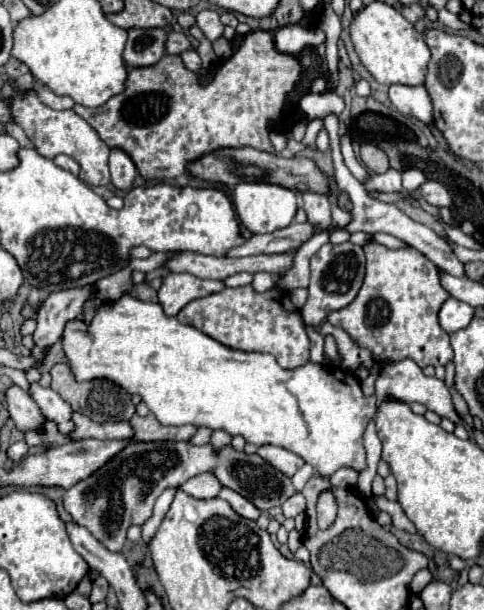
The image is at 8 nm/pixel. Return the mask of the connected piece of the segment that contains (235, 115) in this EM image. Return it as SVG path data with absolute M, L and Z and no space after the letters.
M252 31L246 35L244 43L240 45L242 53L238 51L230 57L216 73L216 77L208 85L198 83L198 75L188 71L180 59L180 55L164 55L156 65L130 69L136 71L136 77L128 75L126 89L112 99L108 99L102 107L86 109L76 105L76 113L86 119L100 139L108 147L124 149L132 161L136 163L140 175L146 179L174 179L186 173L186 163L222 147L254 147L260 151L274 153L274 147L268 139L270 123L276 121L282 113L286 93L294 89L300 81L302 67L300 63L286 53L280 53L274 45L274 37L270 31Z

